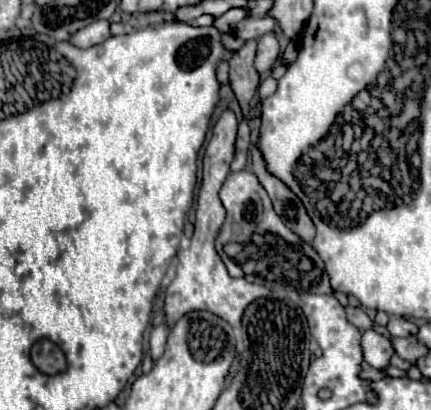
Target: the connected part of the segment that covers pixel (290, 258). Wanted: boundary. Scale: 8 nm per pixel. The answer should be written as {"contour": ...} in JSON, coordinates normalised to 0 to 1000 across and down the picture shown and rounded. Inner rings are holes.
{"contour":[[[585,415],[538,420],[510,463],[510,488],[529,522],[501,585],[501,610],[538,673],[566,673],[566,654],[580,659],[580,668],[594,668],[594,683],[673,693],[696,717],[770,717],[803,746],[803,722],[770,707],[747,629],[733,620],[724,595],[705,590],[691,571],[677,571],[677,561],[659,551],[654,532],[636,517],[613,454],[603,454]],[[534,590],[552,590],[561,600],[557,620],[543,634],[529,620],[520,620],[520,600]]]}

